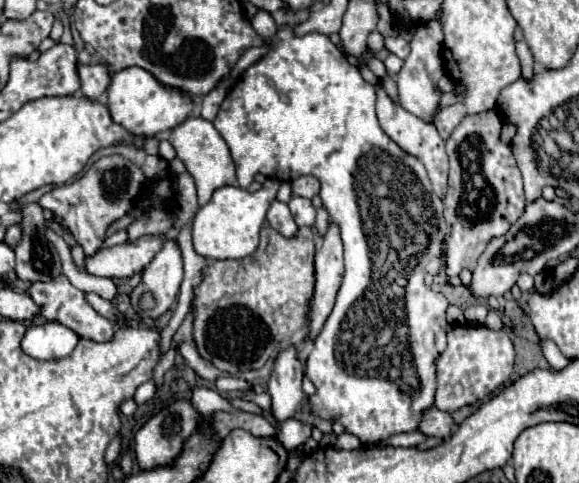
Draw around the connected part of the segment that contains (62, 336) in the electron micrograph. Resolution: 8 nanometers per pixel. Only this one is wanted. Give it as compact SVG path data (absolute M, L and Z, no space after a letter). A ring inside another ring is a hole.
M56 322L26 328L22 338L22 350L36 360L54 360L68 356L78 344L78 336Z

